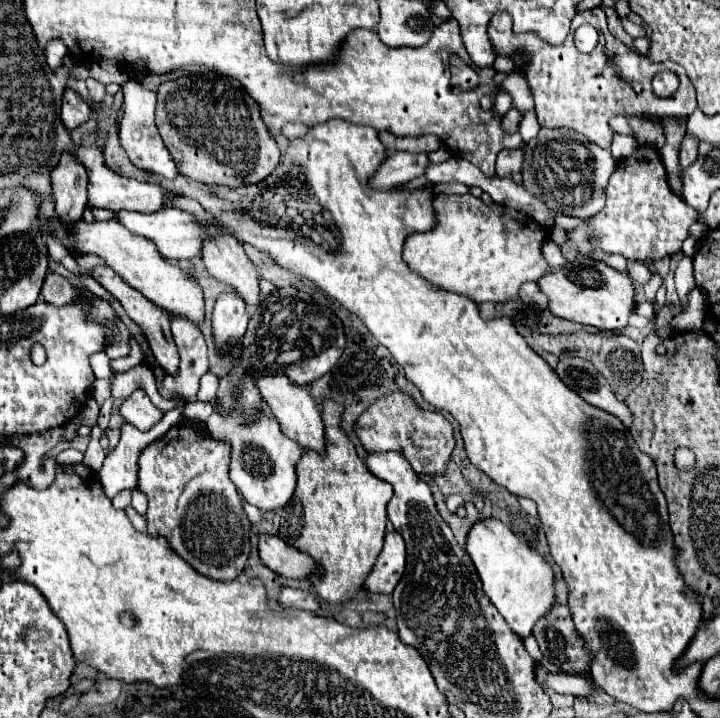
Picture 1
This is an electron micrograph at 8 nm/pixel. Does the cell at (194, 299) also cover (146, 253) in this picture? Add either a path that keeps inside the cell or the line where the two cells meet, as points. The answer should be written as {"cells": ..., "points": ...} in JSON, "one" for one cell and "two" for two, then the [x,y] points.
{"cells":"one","points":[[166,279]]}

